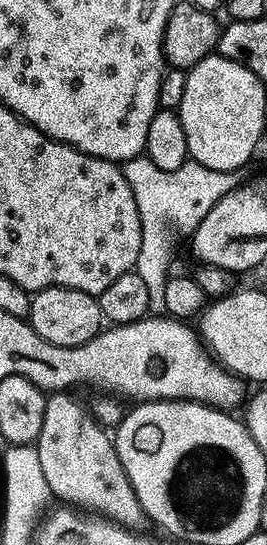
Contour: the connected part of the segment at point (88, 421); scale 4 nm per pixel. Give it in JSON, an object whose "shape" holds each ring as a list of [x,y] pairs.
{"shape":[[[54,392],[47,397],[44,428],[40,428],[36,443],[51,495],[62,501],[59,503],[97,514],[109,522],[118,522],[127,528],[141,527],[144,522],[142,505],[136,500],[136,492],[120,464],[111,435],[72,395],[70,392]]]}

